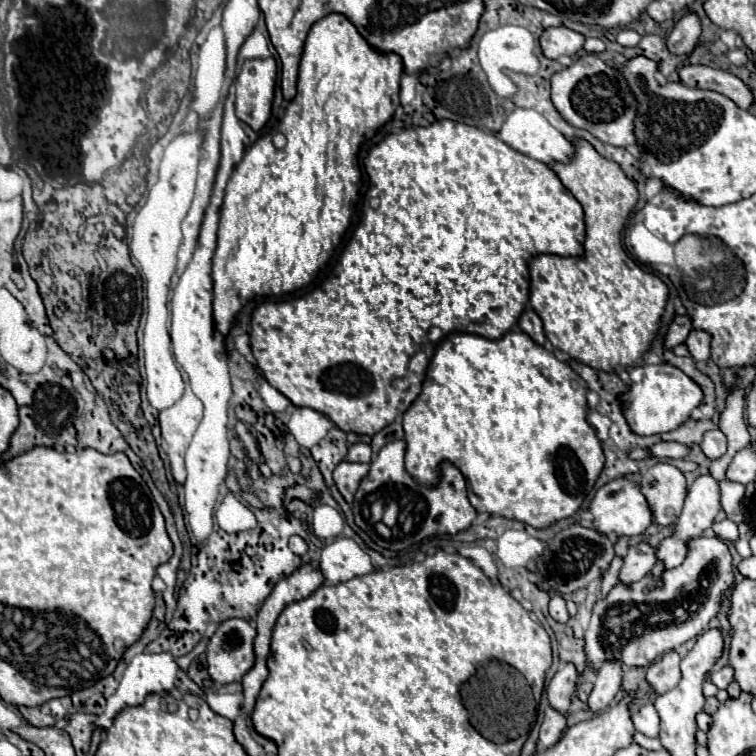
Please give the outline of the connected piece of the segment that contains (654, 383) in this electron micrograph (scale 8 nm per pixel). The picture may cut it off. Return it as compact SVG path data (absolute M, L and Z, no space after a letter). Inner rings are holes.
M669 363L637 365L629 371L629 377L631 387L621 397L621 401L625 405L627 423L637 435L655 435L681 427L689 419L691 411L703 401L701 387L679 367L673 367Z

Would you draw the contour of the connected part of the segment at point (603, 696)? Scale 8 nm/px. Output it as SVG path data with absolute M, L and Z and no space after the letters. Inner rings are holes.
M607 661L607 665L597 671L597 681L587 701L591 713L599 713L609 707L609 703L621 689L621 671L623 665L619 665L619 661Z

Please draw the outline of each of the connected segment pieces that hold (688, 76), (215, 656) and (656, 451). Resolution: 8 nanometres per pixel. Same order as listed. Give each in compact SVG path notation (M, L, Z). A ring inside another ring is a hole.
M685 65L679 69L679 79L697 89L707 89L707 91L717 91L731 101L735 101L741 109L749 109L753 105L753 93L751 89L735 75L721 71L721 69L711 69L703 65Z
M225 619L207 645L207 671L215 683L241 681L255 663L253 639L257 631L245 619Z
M659 443L659 445L653 445L651 447L651 453L653 457L667 457L667 459L683 459L687 453L689 453L689 447L687 445L681 445L681 443Z

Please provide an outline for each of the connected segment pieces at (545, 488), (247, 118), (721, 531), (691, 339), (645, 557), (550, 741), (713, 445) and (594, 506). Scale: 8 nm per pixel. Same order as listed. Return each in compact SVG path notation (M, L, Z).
M509 331L501 339L495 339L495 341L479 337L479 335L453 333L451 337L445 337L439 343L439 347L437 347L437 351L435 351L435 355L429 363L427 377L423 381L423 391L413 401L409 411L403 415L403 429L405 429L405 441L407 441L407 453L405 453L407 473L415 481L419 481L423 487L433 487L441 477L441 473L439 473L441 463L447 461L463 473L463 477L471 485L473 493L483 499L483 505L487 507L489 515L501 515L501 517L507 517L507 519L517 519L517 521L523 521L527 525L535 527L535 529L547 529L555 521L571 517L581 507L583 499L595 487L595 481L597 481L597 477L599 477L599 473L605 465L605 455L601 457L601 441L597 439L595 429L587 421L589 407L587 407L585 393L587 393L587 383L567 363L559 361L545 347L535 345L531 341L531 337L527 337L521 331Z
M273 57L269 59L249 59L243 63L237 79L235 79L235 113L247 123L253 131L259 131L269 115L275 91L277 63Z
M723 519L721 523L713 523L713 531L719 539L729 541L729 543L737 543L739 539L739 531L737 531L737 523L733 523L731 519Z
M693 329L687 337L687 347L693 355L695 361L707 361L711 357L711 351L709 351L709 343L711 343L711 335L707 331L699 331L699 329Z
M641 541L637 545L629 547L629 553L625 555L619 579L621 581L639 581L639 577L643 577L645 573L649 573L649 569L657 563L657 547L649 545L647 541Z
M547 707L545 709L545 719L543 719L543 725L541 725L541 731L539 731L537 749L547 749L547 747L555 745L555 741L559 741L559 737L563 735L565 727L567 727L565 725L565 715L559 713L553 707Z
M711 429L711 431L707 431L703 435L701 449L709 459L717 459L727 451L727 439L719 429Z
M619 477L619 479L613 479L613 481L605 483L597 491L597 495L591 503L591 513L593 513L595 527L601 533L615 531L617 535L633 537L633 535L641 535L653 523L653 511L649 507L647 499L641 493L641 485L637 481L627 479L627 477Z

